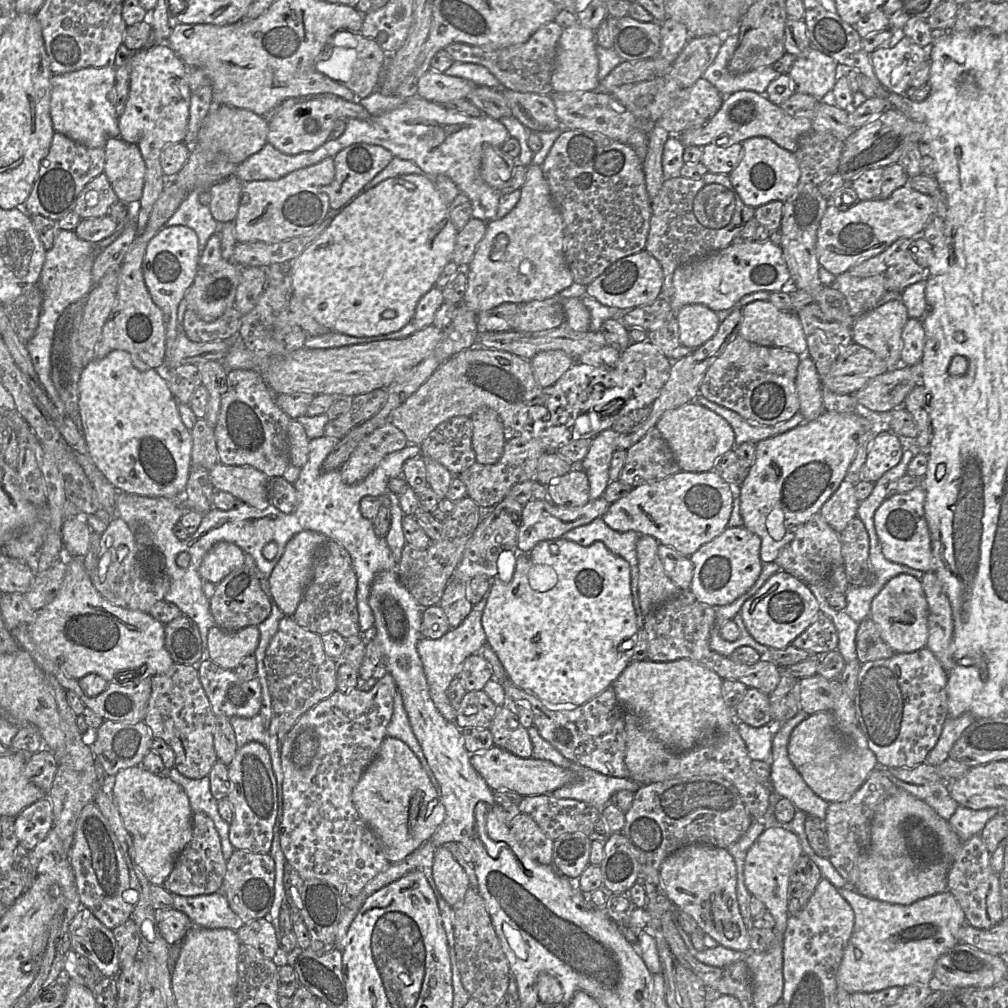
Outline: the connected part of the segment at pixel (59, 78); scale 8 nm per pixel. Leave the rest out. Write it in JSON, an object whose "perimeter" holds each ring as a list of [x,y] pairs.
{"perimeter":[[[115,66],[88,67],[65,74],[53,74],[51,76],[50,99],[50,116],[53,129],[89,148],[104,148],[105,143],[110,138],[119,137],[118,116],[113,104],[115,75]]]}

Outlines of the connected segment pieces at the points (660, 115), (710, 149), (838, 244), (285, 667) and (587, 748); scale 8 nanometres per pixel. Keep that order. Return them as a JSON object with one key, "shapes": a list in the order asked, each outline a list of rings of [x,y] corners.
{"shapes":[[[[667,74],[647,81],[618,86],[610,94],[637,119],[650,119],[654,125],[664,128],[669,134],[679,134],[689,127],[705,125],[724,101],[719,90],[702,77],[691,87],[682,88]]],[[[734,143],[729,146],[707,144],[703,148],[701,163],[709,172],[729,175],[739,164],[743,146],[742,143]]],[[[908,185],[896,189],[886,199],[859,200],[848,210],[840,210],[829,203],[817,234],[819,264],[835,276],[840,275],[858,262],[882,253],[900,238],[921,236],[935,214],[935,200]]],[[[285,615],[266,649],[264,666],[272,696],[272,714],[278,721],[278,739],[282,743],[306,711],[337,690],[338,661],[326,654],[319,634],[304,629],[293,617]]],[[[509,679],[501,682],[508,702],[526,700],[533,712],[533,726],[568,760],[591,770],[617,778],[629,778],[625,764],[625,718],[612,685],[599,695],[572,710],[549,710],[535,695],[516,687]]]]}

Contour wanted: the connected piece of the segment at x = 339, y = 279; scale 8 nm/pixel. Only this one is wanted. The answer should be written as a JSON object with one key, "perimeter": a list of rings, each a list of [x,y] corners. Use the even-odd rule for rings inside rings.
{"perimeter":[[[407,174],[388,178],[352,199],[340,210],[318,238],[292,261],[289,274],[291,291],[300,299],[308,313],[330,332],[343,333],[353,337],[370,337],[398,331],[411,321],[418,301],[435,286],[442,270],[451,261],[457,233],[458,230],[449,218],[448,204],[442,199],[432,178],[425,174]]]}

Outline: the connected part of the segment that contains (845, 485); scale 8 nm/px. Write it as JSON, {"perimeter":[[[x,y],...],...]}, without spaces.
{"perimeter":[[[843,480],[838,489],[822,505],[820,514],[837,532],[842,532],[857,515],[860,501],[855,495],[855,484]]]}

